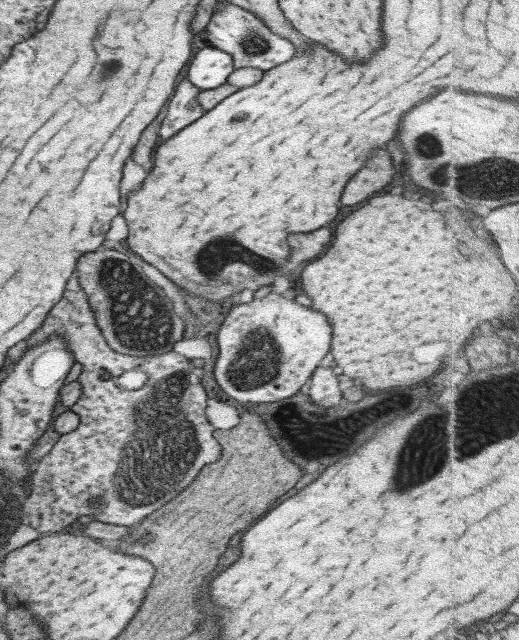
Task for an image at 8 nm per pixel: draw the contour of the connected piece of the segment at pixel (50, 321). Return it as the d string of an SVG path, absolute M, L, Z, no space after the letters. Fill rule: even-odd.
M78 278L67 280L61 299L43 319L39 330L43 334L41 342L52 334L58 334L72 353L75 363L81 365L81 373L76 378L80 382L81 394L71 406L79 422L75 430L62 434L36 464L30 476L30 492L21 502L19 510L22 524L35 528L39 533L61 530L79 516L94 516L94 520L117 526L139 524L155 508L179 494L195 478L199 468L219 458L220 446L212 435L214 428L204 415L207 397L200 379L190 372L188 360L173 351L157 356L132 357L111 350L96 325L87 295L81 291ZM129 371L147 376L147 382L136 390L122 389L117 384L117 378ZM92 498L98 498L97 506L89 506Z

